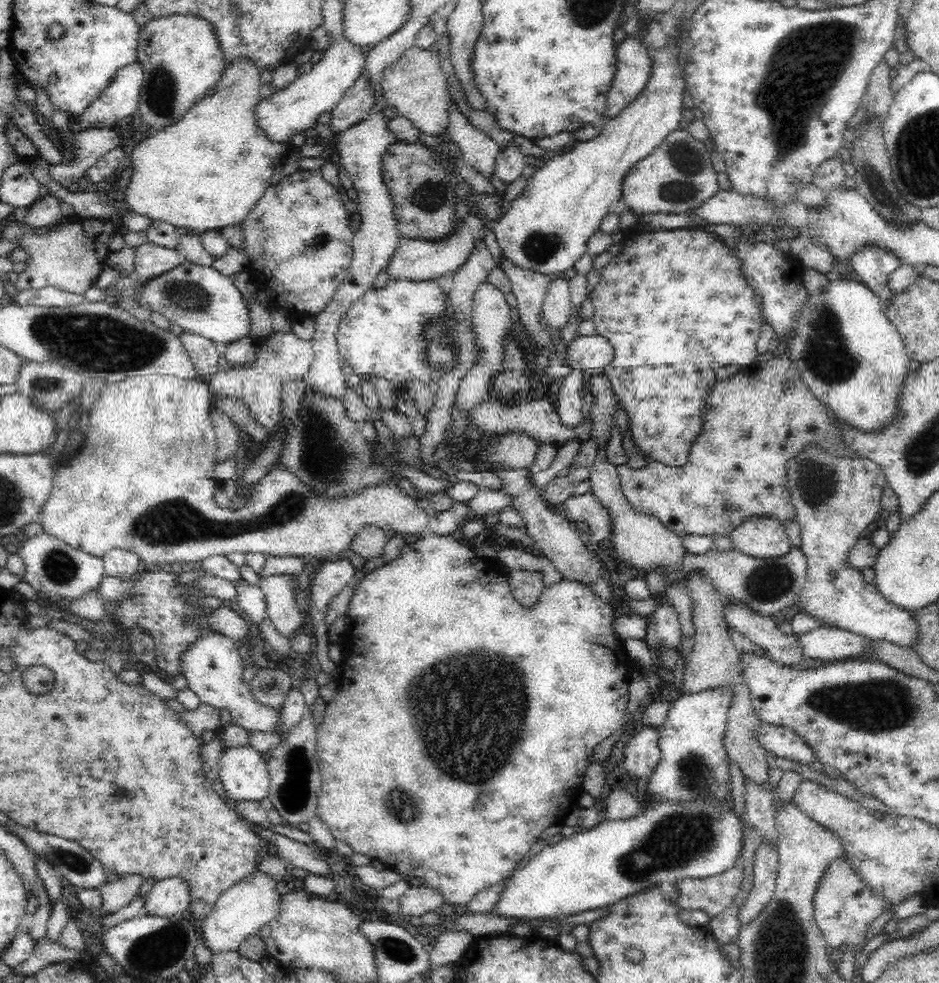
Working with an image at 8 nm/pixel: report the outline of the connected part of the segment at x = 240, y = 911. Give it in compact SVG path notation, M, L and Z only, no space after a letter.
M258 870L222 893L212 912L208 913L199 926L204 945L212 955L237 952L248 936L257 934L259 929L278 914L281 895L276 884L268 874Z

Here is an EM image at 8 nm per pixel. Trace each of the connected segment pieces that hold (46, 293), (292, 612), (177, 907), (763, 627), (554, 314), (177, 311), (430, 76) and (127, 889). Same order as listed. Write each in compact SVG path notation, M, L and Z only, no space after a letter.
M46 286L40 290L32 289L19 292L14 304L18 306L40 306L48 308L66 308L81 305L86 302L82 295L74 294Z
M276 574L274 577L262 579L258 584L266 601L267 618L277 626L279 634L289 639L302 627L305 617L296 603L296 576Z
M178 877L155 882L144 898L142 910L146 915L168 919L181 916L189 908L190 902L188 885Z
M730 605L723 611L727 626L734 627L781 667L795 668L802 662L799 638L782 633L768 615L754 613L746 605Z
M563 277L559 280L552 280L548 284L548 290L546 290L543 300L542 321L560 332L571 320L572 311L569 282Z
M183 261L173 270L136 286L136 299L140 307L162 314L183 332L194 333L212 343L227 344L249 335L250 317L242 293L234 286L230 276L220 274L213 267Z
M414 45L385 70L381 91L387 104L394 106L401 116L411 120L420 132L438 136L438 134L444 134L448 126L450 89L446 78L440 67L439 55Z
M126 875L118 877L118 880L113 882L105 882L99 887L100 897L102 897L102 904L97 911L99 920L130 904L141 883L142 877L140 875Z

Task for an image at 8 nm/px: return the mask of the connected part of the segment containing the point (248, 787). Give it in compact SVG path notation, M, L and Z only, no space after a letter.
M250 745L225 750L219 779L226 794L236 802L260 802L267 797L270 777L267 763Z

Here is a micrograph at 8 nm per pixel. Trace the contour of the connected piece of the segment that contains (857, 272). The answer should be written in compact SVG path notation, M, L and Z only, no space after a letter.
M869 245L848 258L853 277L866 285L884 305L890 302L892 292L887 288L887 279L903 263L892 251Z

